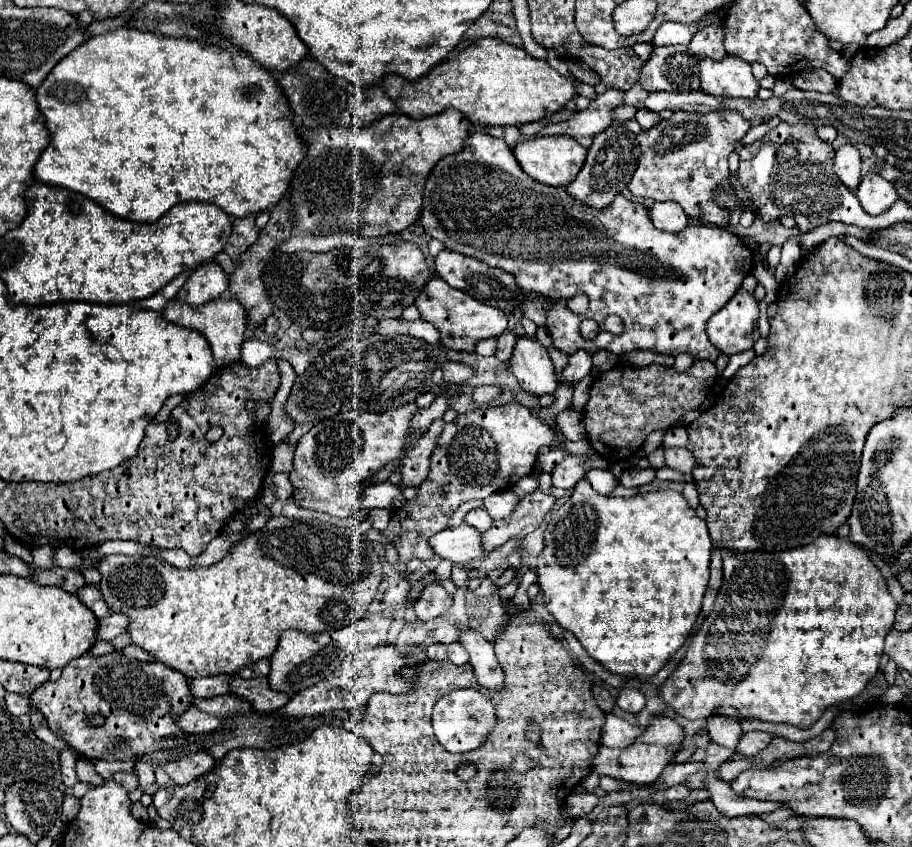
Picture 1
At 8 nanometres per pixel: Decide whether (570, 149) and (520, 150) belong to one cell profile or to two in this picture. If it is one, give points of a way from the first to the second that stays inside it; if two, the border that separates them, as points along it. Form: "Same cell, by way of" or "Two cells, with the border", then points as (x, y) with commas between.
Same cell, by way of (545, 142)

